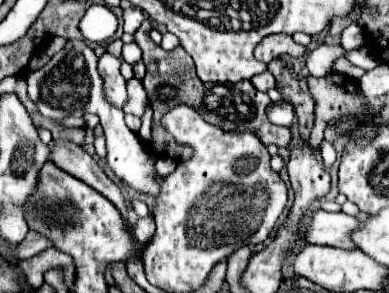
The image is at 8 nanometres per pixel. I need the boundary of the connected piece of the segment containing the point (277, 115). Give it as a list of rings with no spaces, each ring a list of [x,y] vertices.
[[[272,102],[268,108],[266,108],[266,116],[272,124],[278,124],[278,126],[290,126],[292,120],[294,120],[294,106],[290,102]]]

